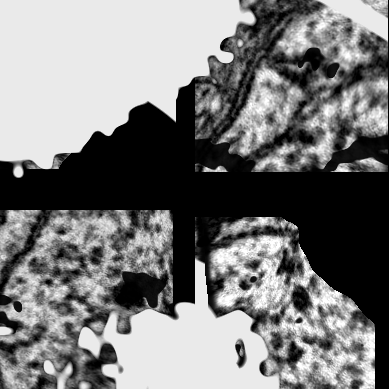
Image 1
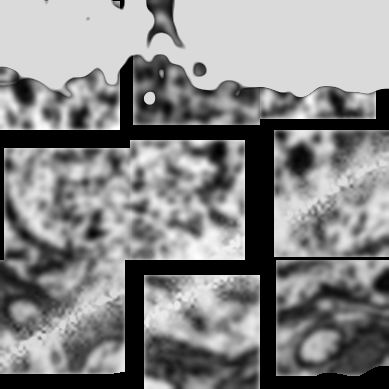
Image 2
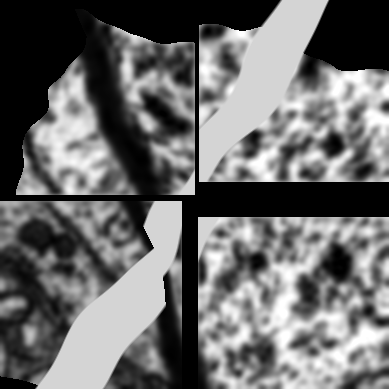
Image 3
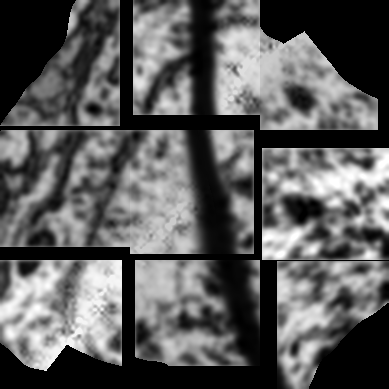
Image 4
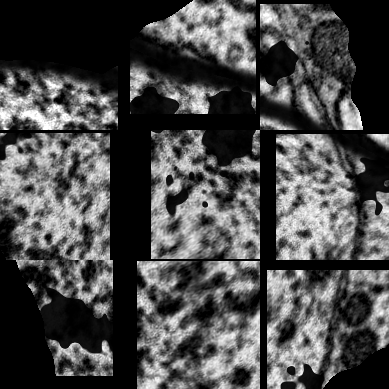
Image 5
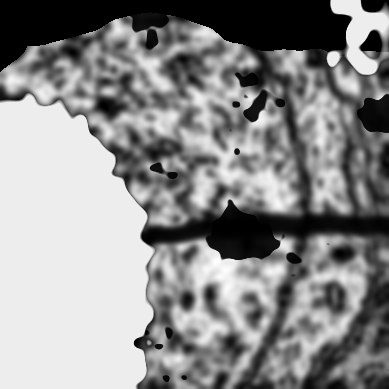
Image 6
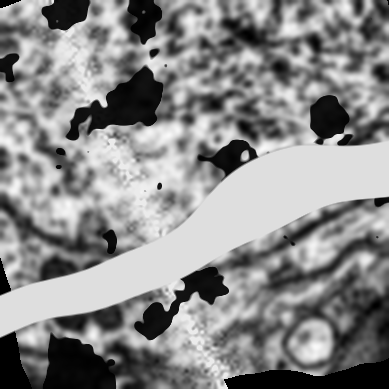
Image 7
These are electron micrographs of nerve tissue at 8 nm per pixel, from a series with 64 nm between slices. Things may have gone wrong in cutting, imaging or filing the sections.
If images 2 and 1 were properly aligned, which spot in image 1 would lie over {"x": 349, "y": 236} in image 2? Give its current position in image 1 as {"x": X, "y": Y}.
{"x": 22, "y": 281}

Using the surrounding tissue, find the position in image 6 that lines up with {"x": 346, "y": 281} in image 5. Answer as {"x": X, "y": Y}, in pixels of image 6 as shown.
{"x": 254, "y": 373}

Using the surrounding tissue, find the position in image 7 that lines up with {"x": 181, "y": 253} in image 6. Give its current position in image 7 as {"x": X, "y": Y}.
{"x": 161, "y": 138}

